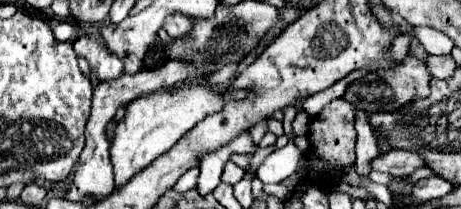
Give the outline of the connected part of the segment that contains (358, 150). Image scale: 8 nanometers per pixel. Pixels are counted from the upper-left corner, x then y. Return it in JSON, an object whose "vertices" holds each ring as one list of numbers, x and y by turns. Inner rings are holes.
{"vertices":[[359,110,355,114,355,129,357,140,355,146,356,160,354,167,361,176,367,176,371,172,370,162,379,156,376,137,368,123,368,113]]}

